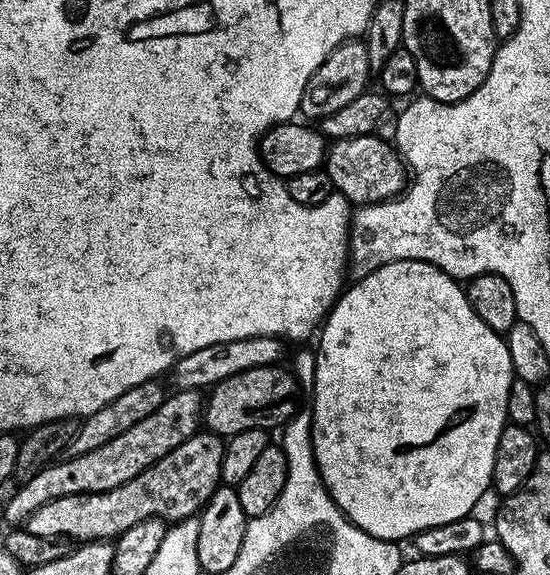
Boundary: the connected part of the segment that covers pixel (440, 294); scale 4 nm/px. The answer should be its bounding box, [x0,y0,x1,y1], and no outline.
[311,259,515,543]

